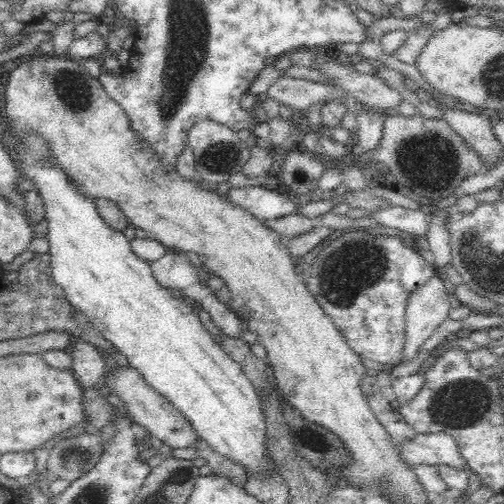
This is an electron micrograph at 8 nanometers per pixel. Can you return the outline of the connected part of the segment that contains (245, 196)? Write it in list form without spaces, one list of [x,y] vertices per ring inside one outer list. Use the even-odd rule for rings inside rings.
[[[264,186],[232,188],[228,194],[224,194],[224,198],[228,204],[240,206],[242,210],[250,212],[258,220],[286,216],[286,214],[298,210],[298,202],[296,202],[294,194],[280,194],[280,192],[268,190]]]

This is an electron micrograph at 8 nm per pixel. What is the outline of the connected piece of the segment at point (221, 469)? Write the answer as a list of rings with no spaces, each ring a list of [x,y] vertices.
[[[206,442],[200,444],[200,450],[198,450],[198,452],[194,452],[194,450],[190,450],[190,448],[188,448],[188,450],[180,450],[180,448],[176,448],[176,450],[170,452],[170,458],[190,460],[190,462],[192,462],[194,458],[204,458],[204,460],[208,462],[208,466],[212,468],[214,474],[226,478],[228,482],[232,482],[232,484],[236,484],[236,486],[240,486],[240,488],[246,488],[248,478],[250,478],[250,474],[248,474],[242,466],[232,464],[232,462],[228,462],[226,458],[222,458],[222,456],[216,454]]]

